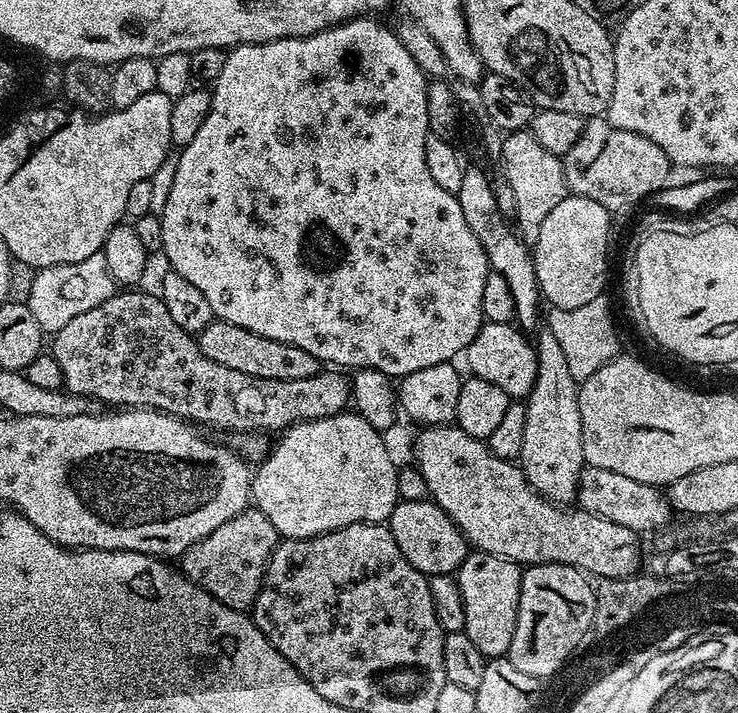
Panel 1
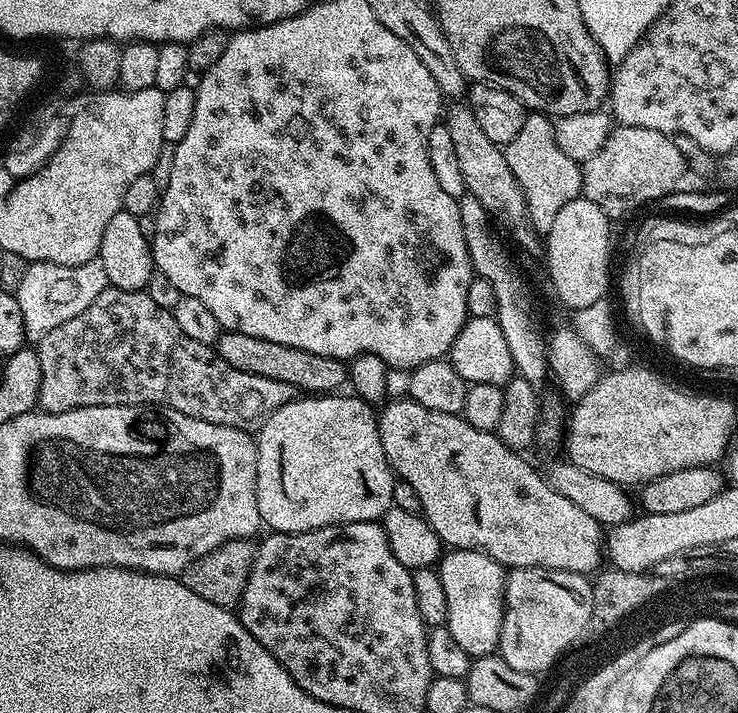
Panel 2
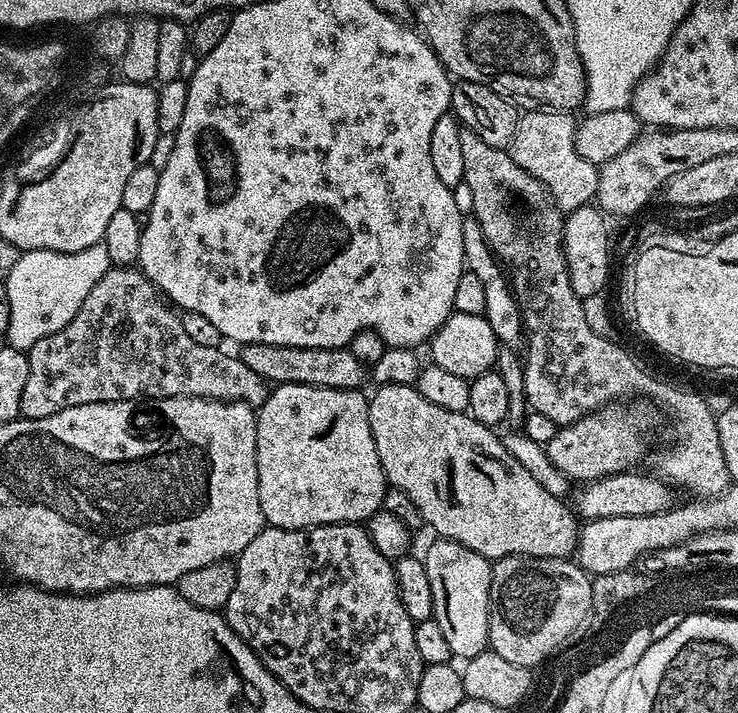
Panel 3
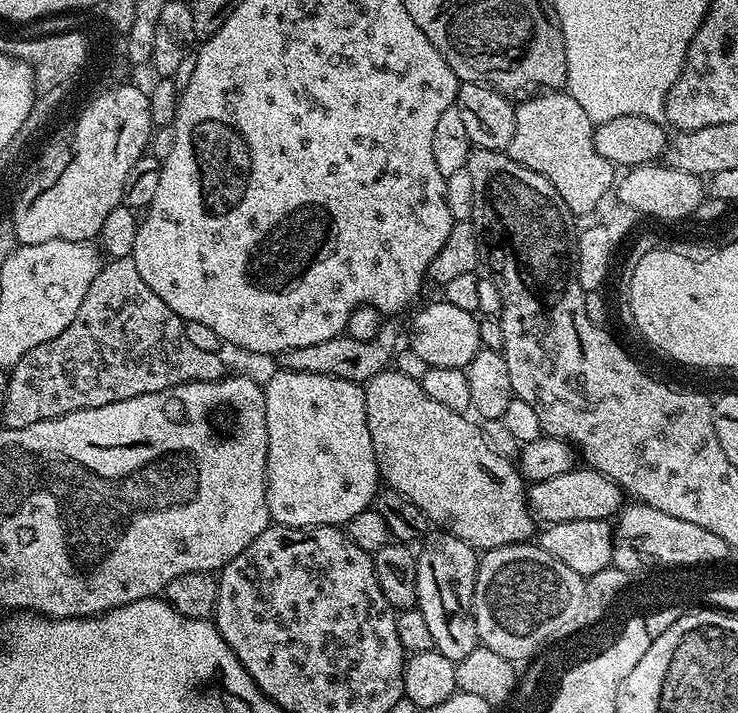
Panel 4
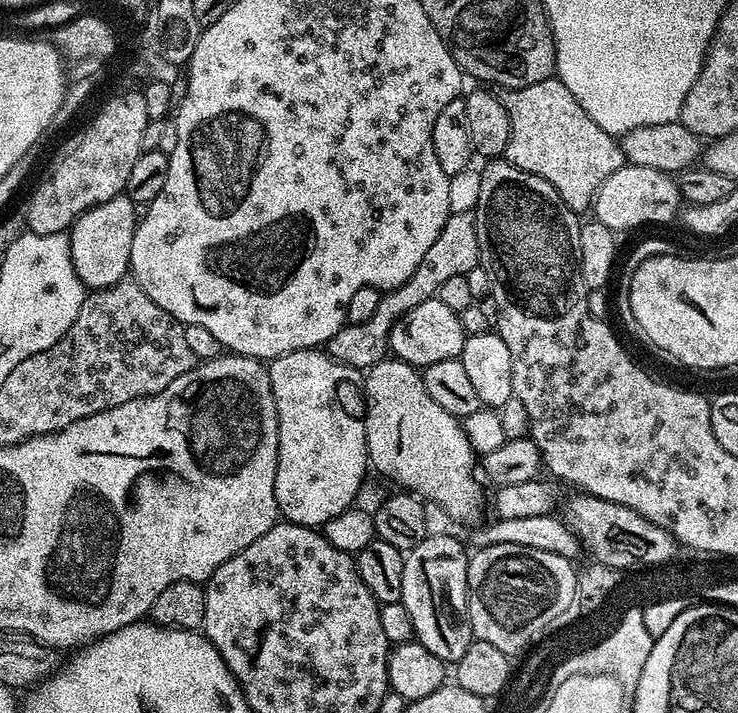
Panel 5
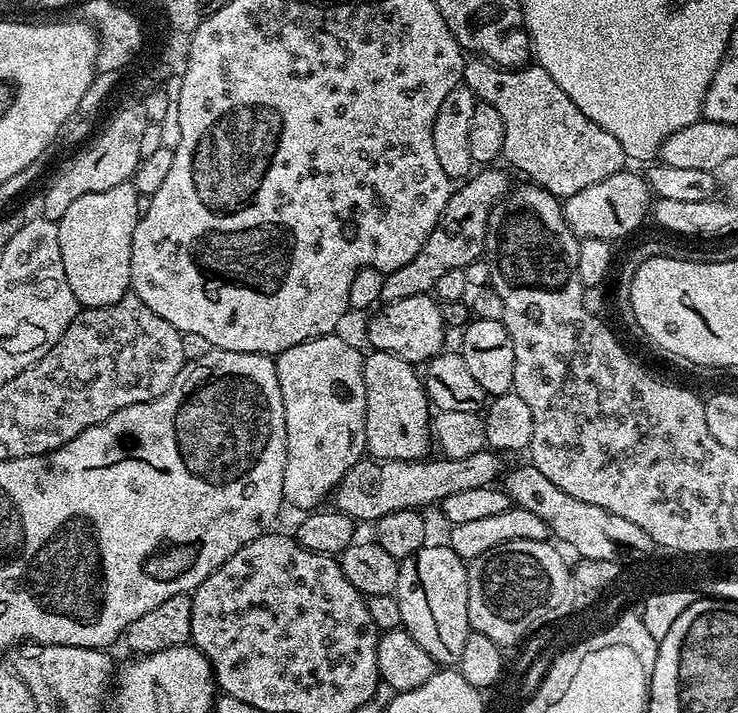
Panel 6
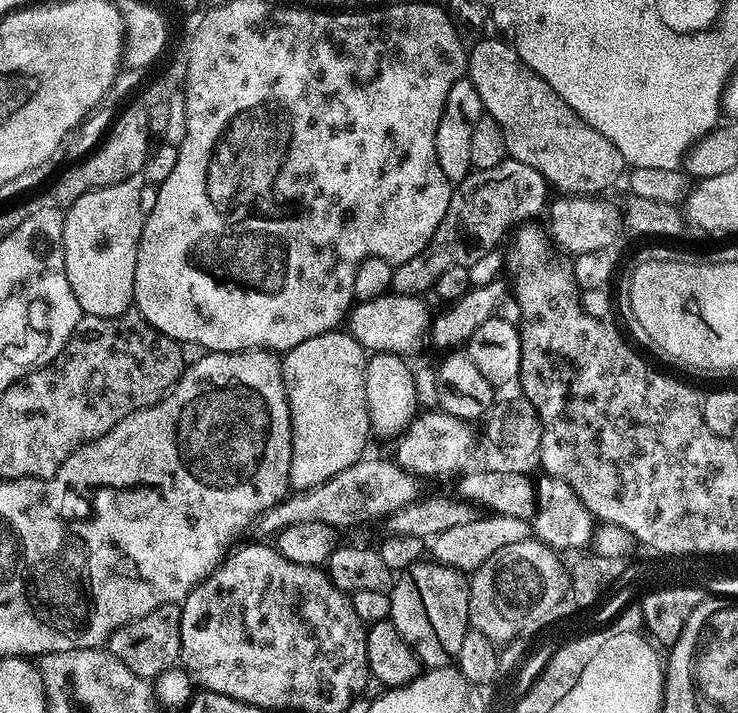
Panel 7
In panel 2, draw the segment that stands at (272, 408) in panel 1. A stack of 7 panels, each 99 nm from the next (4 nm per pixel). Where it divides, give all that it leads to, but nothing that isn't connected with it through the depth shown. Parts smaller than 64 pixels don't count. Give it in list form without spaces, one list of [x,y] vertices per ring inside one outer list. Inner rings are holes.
[[[111,286],[104,288],[102,294],[98,294],[98,298],[94,298],[94,302],[90,302],[90,306],[86,306],[86,310],[82,310],[82,314],[74,314],[74,318],[70,318],[70,322],[62,322],[62,326],[54,326],[54,330],[50,330],[50,334],[46,334],[38,341],[35,350],[38,354],[38,362],[42,362],[42,386],[40,387],[38,404],[43,411],[54,414],[62,414],[66,410],[89,408],[90,406],[146,404],[178,410],[182,414],[190,414],[190,418],[202,418],[202,422],[214,422],[218,426],[234,426],[235,428],[252,430],[263,424],[267,416],[274,414],[274,410],[278,410],[278,406],[286,406],[286,402],[295,400],[298,396],[298,390],[294,386],[290,386],[290,382],[274,382],[274,378],[262,378],[258,374],[246,374],[242,370],[234,370],[234,366],[230,366],[230,362],[226,362],[217,354],[213,345],[194,342],[194,338],[182,334],[182,329],[178,327],[178,322],[174,322],[171,311],[158,306],[157,302],[154,302],[154,299],[148,296],[147,291],[144,290],[135,292]]]

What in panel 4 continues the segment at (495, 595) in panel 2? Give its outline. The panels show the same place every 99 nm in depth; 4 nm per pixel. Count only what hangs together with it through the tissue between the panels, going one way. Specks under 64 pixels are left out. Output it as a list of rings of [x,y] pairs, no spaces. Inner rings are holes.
[[[440,530],[435,534],[429,535],[419,545],[421,548],[418,548],[416,607],[426,618],[433,649],[446,654],[446,658],[458,661],[478,647],[476,623],[472,613],[478,552],[449,532]]]

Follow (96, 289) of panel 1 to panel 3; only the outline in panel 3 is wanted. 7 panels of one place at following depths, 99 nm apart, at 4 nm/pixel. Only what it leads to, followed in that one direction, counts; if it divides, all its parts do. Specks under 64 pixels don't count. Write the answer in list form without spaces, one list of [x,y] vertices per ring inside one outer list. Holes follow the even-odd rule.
[[[104,242],[86,246],[77,252],[30,250],[22,252],[18,262],[3,282],[6,298],[10,298],[10,324],[6,340],[11,347],[27,350],[43,336],[52,336],[78,314],[86,294],[94,290],[94,282],[102,278],[113,261]]]

